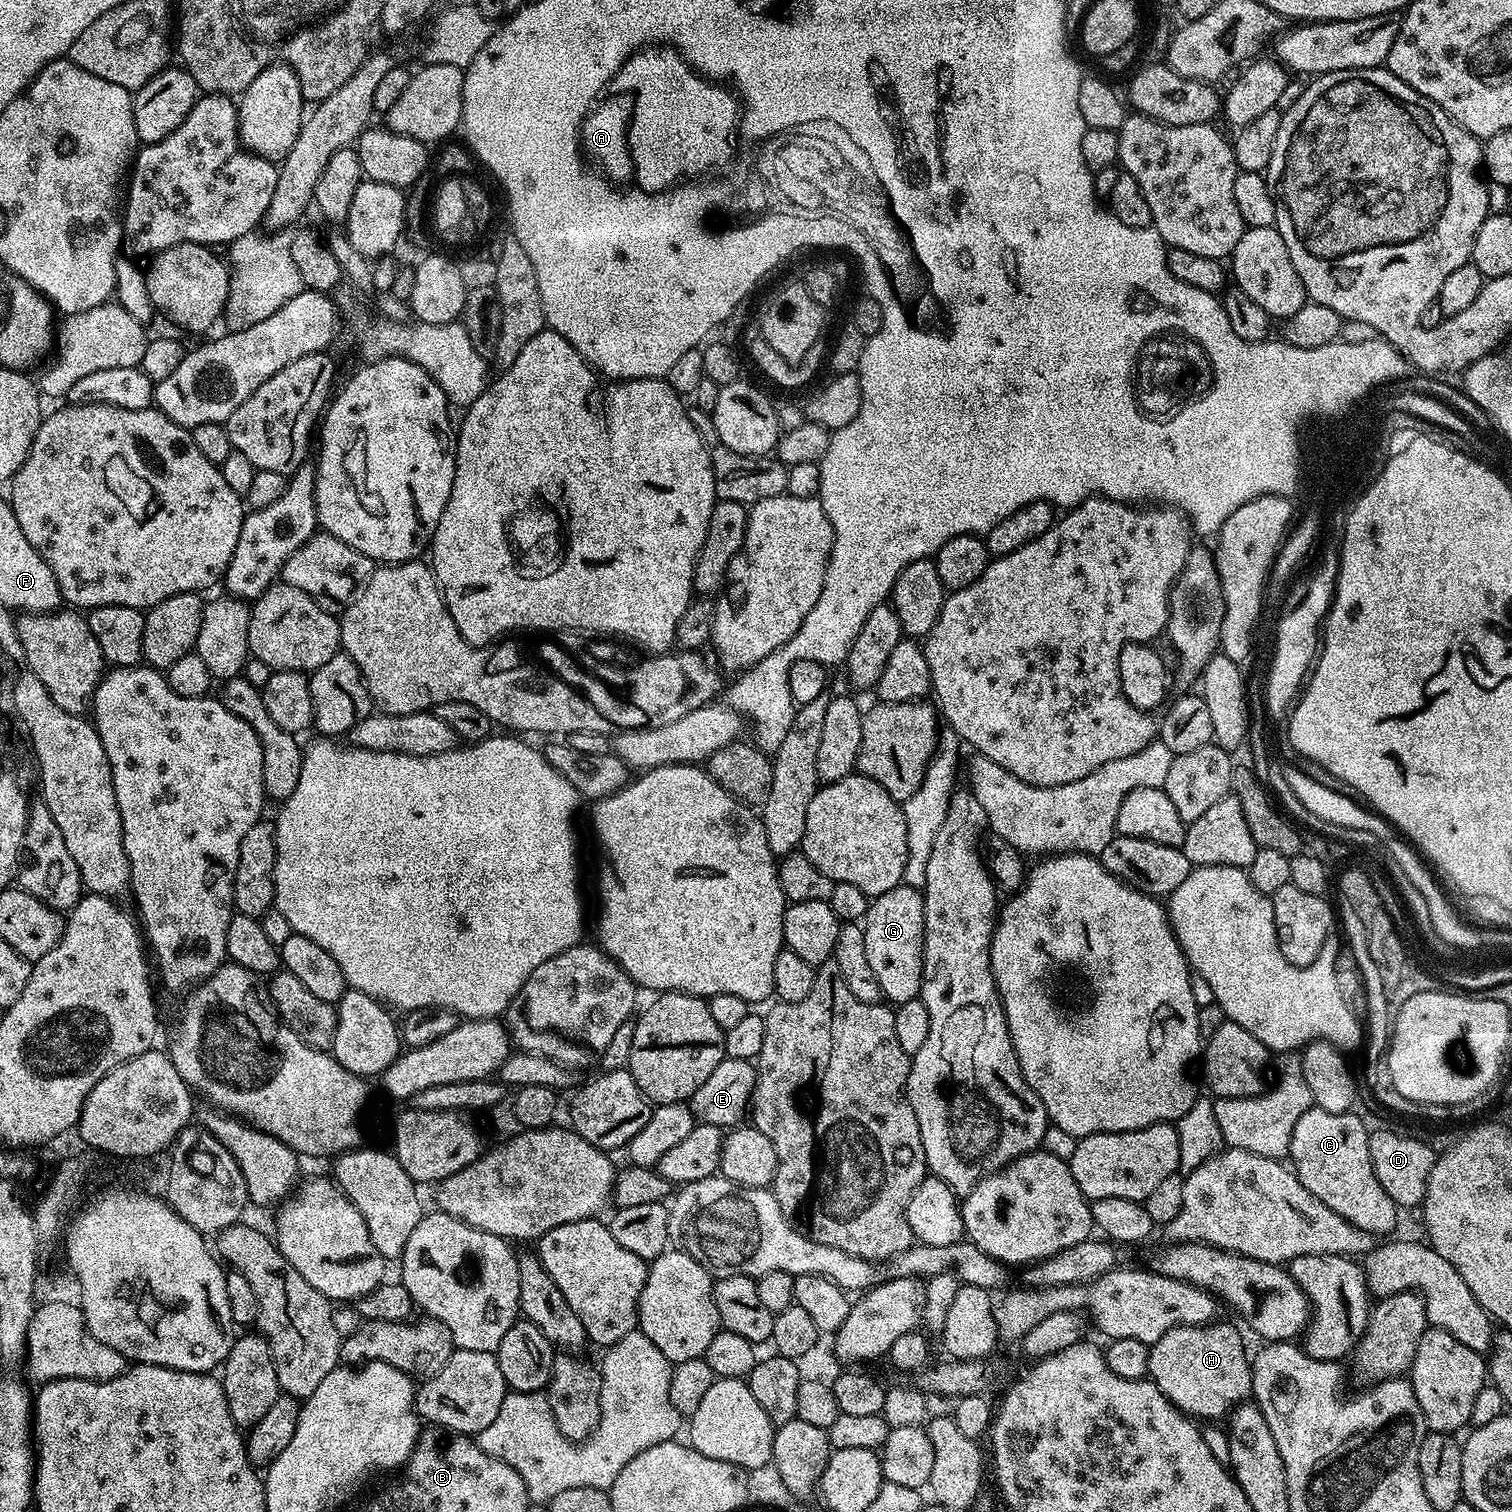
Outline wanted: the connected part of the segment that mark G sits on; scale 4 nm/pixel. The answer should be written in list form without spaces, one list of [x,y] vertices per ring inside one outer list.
[[[901,882],[894,890],[875,897],[862,921],[866,962],[878,978],[881,997],[898,1006],[920,995],[924,973],[924,894],[919,888]]]

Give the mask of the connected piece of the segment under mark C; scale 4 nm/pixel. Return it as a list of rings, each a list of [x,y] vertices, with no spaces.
[[[1310,1107],[1294,1125],[1287,1155],[1296,1177],[1318,1202],[1326,1202],[1334,1214],[1358,1226],[1358,1230],[1384,1238],[1380,1236],[1396,1228],[1398,1209],[1374,1174],[1368,1145],[1369,1125],[1364,1125],[1356,1115],[1355,1111],[1330,1114],[1321,1108]]]

